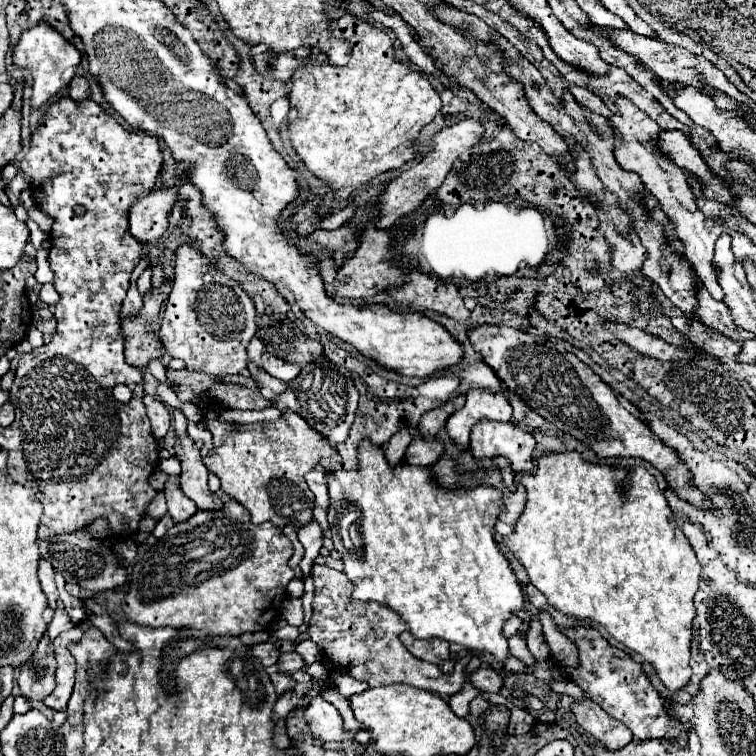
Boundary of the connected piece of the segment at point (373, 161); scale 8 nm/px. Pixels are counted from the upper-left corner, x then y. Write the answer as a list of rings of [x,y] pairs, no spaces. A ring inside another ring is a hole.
[[[346,13],[334,25],[334,37],[348,39],[352,43],[352,57],[346,67],[332,65],[326,53],[316,53],[306,57],[302,65],[294,71],[294,85],[290,91],[290,139],[292,147],[306,163],[306,167],[326,181],[336,201],[344,201],[354,189],[368,183],[376,175],[396,169],[416,155],[414,141],[418,139],[422,127],[432,123],[432,119],[442,109],[442,99],[430,85],[426,75],[420,75],[408,63],[400,63],[394,57],[392,39],[366,19],[358,19]]]

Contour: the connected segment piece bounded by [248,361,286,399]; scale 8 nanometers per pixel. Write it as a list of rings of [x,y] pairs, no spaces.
[[[248,361],[248,369],[250,369],[252,379],[258,383],[258,389],[260,389],[260,393],[262,393],[262,397],[274,399],[274,397],[278,397],[278,395],[286,389],[286,383],[282,383],[282,381],[270,377],[270,375],[268,375],[264,369],[260,369],[254,361]]]

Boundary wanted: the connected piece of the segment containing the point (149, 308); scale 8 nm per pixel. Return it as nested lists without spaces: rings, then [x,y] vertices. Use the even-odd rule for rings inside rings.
[[[164,285],[152,287],[144,297],[142,309],[134,317],[126,317],[122,321],[122,331],[126,339],[126,361],[138,367],[142,373],[148,363],[162,357],[160,337],[158,337],[158,317],[164,305]]]

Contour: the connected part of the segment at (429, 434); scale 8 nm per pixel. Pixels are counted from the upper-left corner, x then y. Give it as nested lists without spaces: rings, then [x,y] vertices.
[[[458,395],[458,397],[452,397],[450,401],[446,401],[444,405],[440,405],[440,407],[436,407],[436,409],[424,413],[422,419],[420,419],[422,437],[424,437],[424,439],[432,439],[432,437],[446,425],[448,417],[450,417],[454,411],[462,409],[464,403],[466,403],[466,397],[464,397],[464,395]]]

